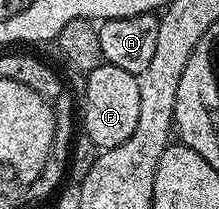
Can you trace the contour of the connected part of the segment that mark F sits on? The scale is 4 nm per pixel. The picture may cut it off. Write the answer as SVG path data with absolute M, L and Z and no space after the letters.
M102 62L84 77L85 101L79 104L79 120L85 123L84 135L95 142L99 150L114 148L131 138L135 125L139 123L139 82L137 77L119 66Z

